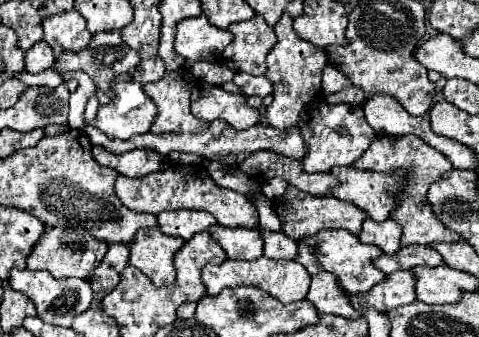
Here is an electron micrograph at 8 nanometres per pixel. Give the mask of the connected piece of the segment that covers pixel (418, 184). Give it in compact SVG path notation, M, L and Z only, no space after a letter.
M383 134L383 136L377 136L373 140L371 148L353 166L365 168L365 170L375 170L375 172L393 172L395 168L407 168L409 170L407 186L397 198L401 204L391 216L393 220L397 220L403 226L403 236L401 236L403 246L409 246L409 244L429 246L433 242L461 242L461 236L457 232L453 232L441 224L441 220L435 216L435 212L427 200L429 186L433 182L441 180L443 174L453 170L453 164L439 150L425 144L417 136L399 136L397 140L393 140L391 136Z

